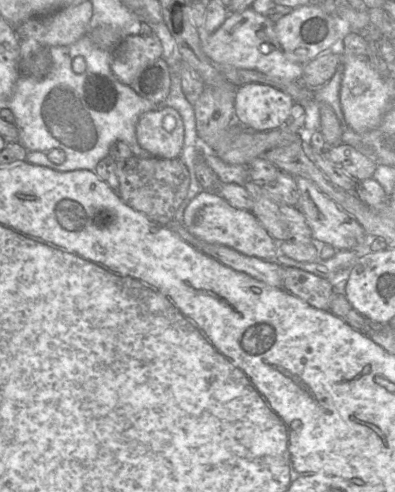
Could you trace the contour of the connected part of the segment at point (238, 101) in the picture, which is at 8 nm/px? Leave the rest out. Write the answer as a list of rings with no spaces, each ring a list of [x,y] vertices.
[[[245,84],[235,93],[235,122],[256,132],[278,129],[284,126],[294,103],[289,95],[272,86]]]

